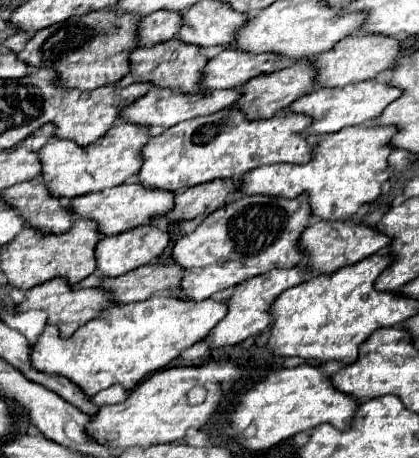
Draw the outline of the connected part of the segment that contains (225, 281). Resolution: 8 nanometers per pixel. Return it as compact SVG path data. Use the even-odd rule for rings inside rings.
M242 195L230 201L226 207L210 213L194 233L176 241L172 259L188 269L182 279L182 289L188 299L204 301L218 291L246 281L246 277L304 263L306 253L298 249L298 241L312 219L314 213L310 213L310 201L306 201L306 197L286 201L284 197Z

